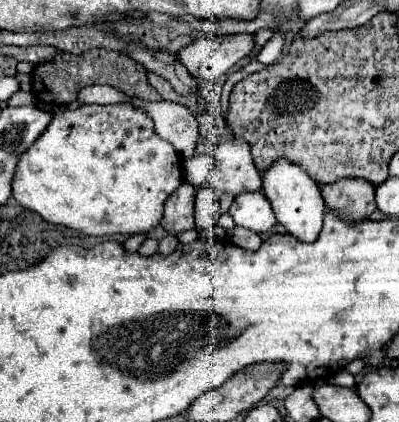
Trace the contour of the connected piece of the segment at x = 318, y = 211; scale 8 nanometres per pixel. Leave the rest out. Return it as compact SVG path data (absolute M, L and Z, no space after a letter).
M277 160L267 172L263 172L263 194L269 198L273 212L277 216L277 222L283 224L291 236L301 238L301 242L317 240L323 228L325 204L323 204L319 186L315 184L315 180L311 180L311 176L303 168L287 160Z

